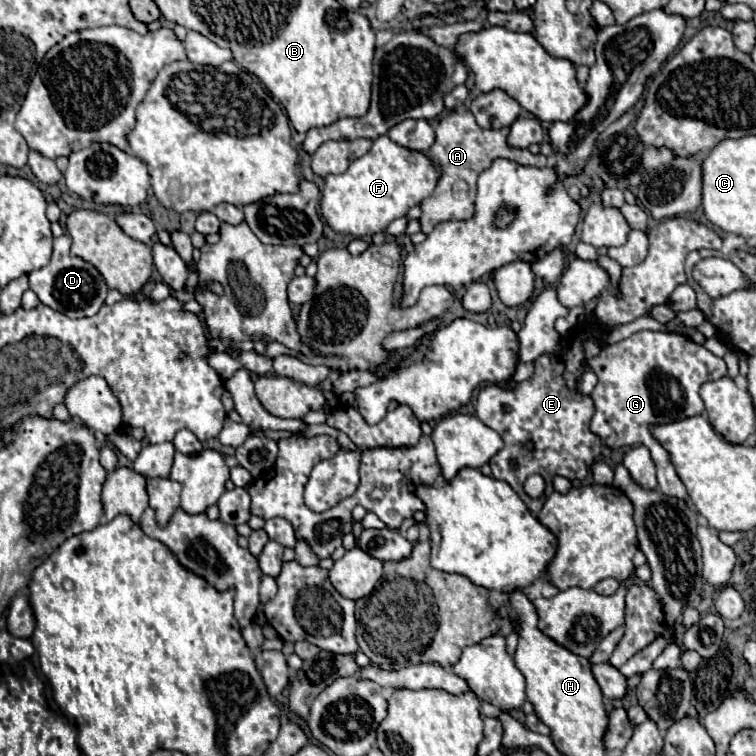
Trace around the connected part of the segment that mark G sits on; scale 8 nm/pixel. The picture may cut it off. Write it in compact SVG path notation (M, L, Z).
M638 331L632 337L604 345L600 353L586 359L584 365L596 373L598 385L590 393L596 413L590 421L590 431L610 449L646 445L658 469L658 489L690 505L686 487L678 479L666 449L648 431L654 423L672 423L704 413L704 403L698 389L706 381L726 375L726 363L712 355L704 345L694 343L688 335L668 331Z

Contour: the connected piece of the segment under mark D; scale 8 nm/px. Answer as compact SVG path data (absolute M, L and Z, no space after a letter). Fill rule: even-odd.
M68 235L56 237L50 263L38 271L32 271L28 275L28 283L30 283L30 289L38 295L38 299L44 305L48 305L68 317L90 317L90 315L98 313L98 309L104 305L108 287L106 287L102 275L90 263L86 263L84 259L78 259L78 257L70 257L70 243L72 243L72 239Z

